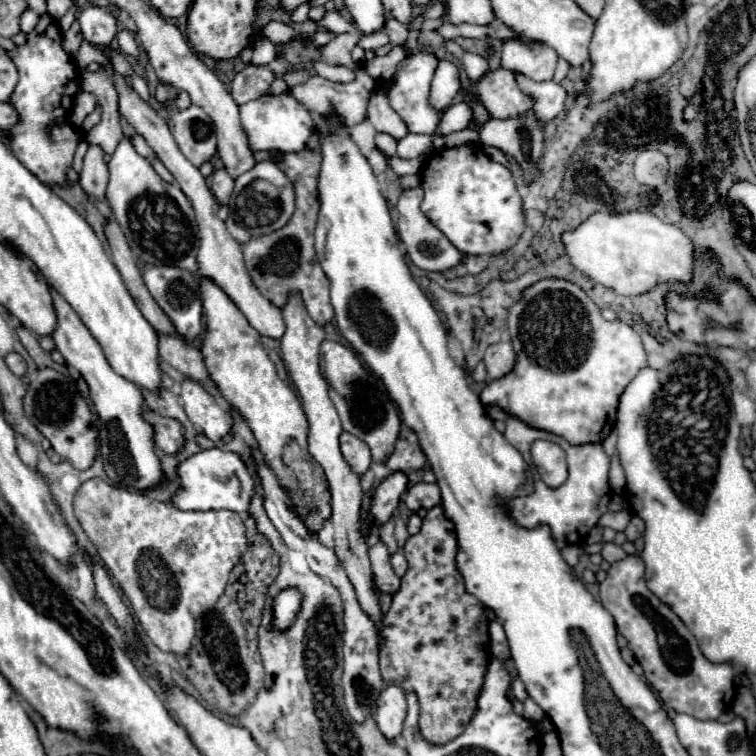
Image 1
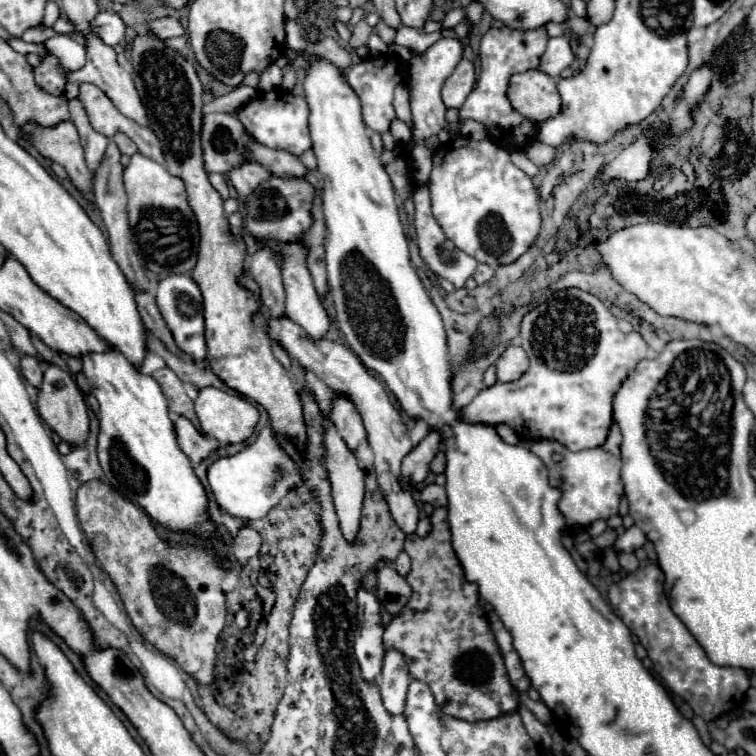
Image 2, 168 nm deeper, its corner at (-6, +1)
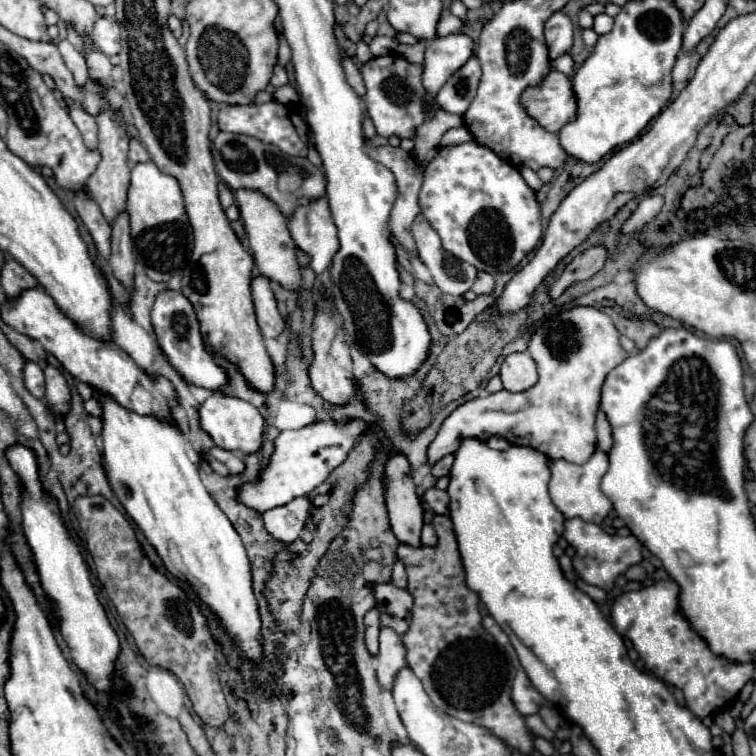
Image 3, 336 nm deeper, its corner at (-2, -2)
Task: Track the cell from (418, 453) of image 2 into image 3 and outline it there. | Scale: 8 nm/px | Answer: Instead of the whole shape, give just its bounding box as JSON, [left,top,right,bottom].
[428,306,630,466]

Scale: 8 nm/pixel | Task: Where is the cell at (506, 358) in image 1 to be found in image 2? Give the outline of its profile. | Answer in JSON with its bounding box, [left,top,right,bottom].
[496,345,528,383]

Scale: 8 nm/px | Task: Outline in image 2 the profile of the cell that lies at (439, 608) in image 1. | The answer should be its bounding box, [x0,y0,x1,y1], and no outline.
[384,507,518,721]

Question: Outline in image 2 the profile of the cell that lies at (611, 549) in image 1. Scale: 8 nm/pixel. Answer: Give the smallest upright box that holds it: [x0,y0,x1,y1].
[618,553,640,573]

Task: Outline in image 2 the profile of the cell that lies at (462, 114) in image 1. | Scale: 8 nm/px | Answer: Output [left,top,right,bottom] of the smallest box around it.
[460,27,548,147]

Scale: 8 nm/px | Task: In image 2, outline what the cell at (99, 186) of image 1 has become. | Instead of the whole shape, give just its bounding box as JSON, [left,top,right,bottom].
[68,99,108,171]

